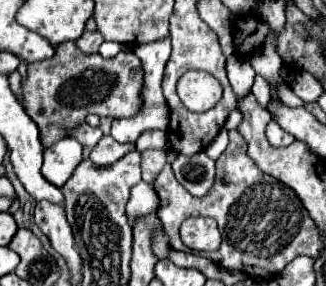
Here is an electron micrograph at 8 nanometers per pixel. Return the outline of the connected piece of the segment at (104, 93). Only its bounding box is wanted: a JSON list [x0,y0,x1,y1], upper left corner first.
[22,41,140,147]

